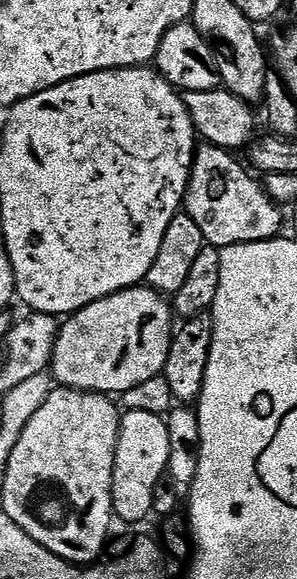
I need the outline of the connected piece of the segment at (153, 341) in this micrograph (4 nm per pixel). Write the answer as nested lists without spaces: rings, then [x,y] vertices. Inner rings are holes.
[[[133,287],[98,299],[85,309],[71,314],[61,324],[60,334],[52,352],[50,373],[56,376],[55,384],[66,389],[79,389],[82,393],[122,395],[138,387],[138,383],[146,383],[146,379],[161,376],[171,353],[174,336],[174,309],[169,302],[167,305],[163,300],[167,301],[151,287]]]

